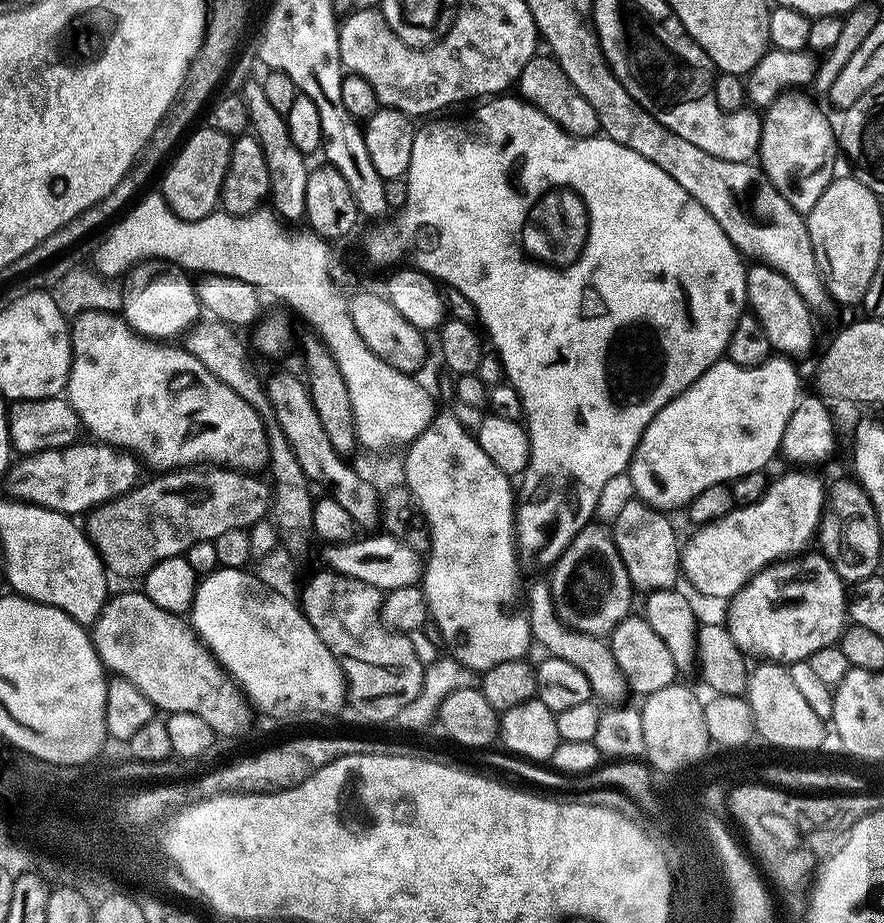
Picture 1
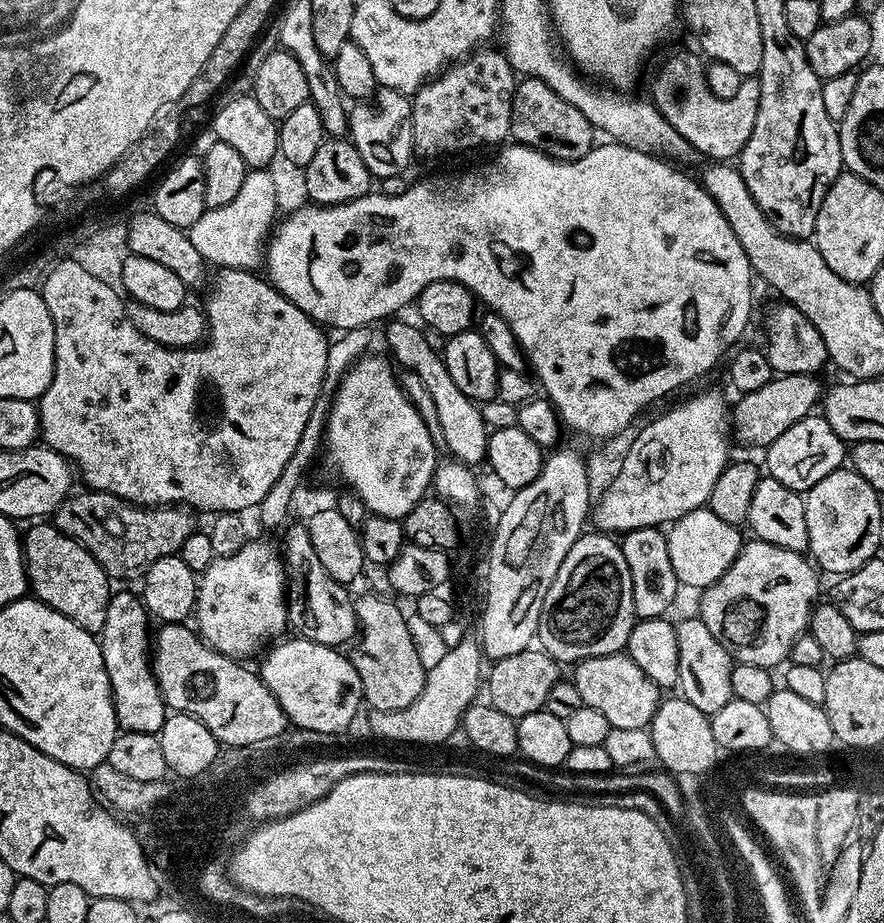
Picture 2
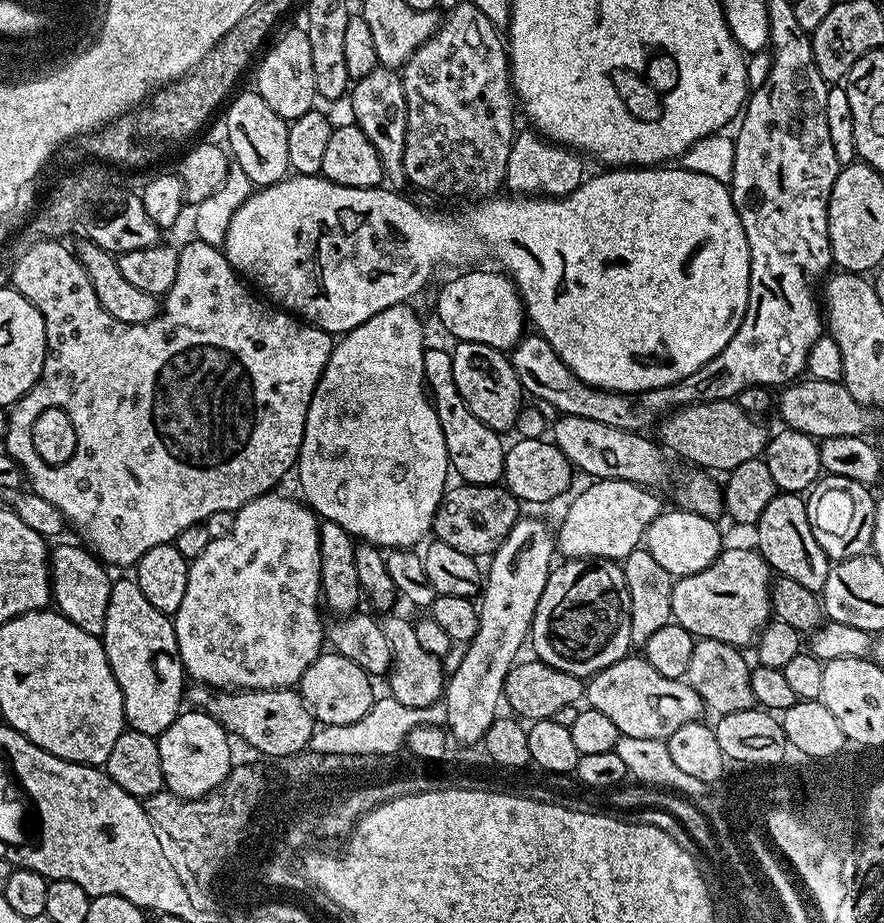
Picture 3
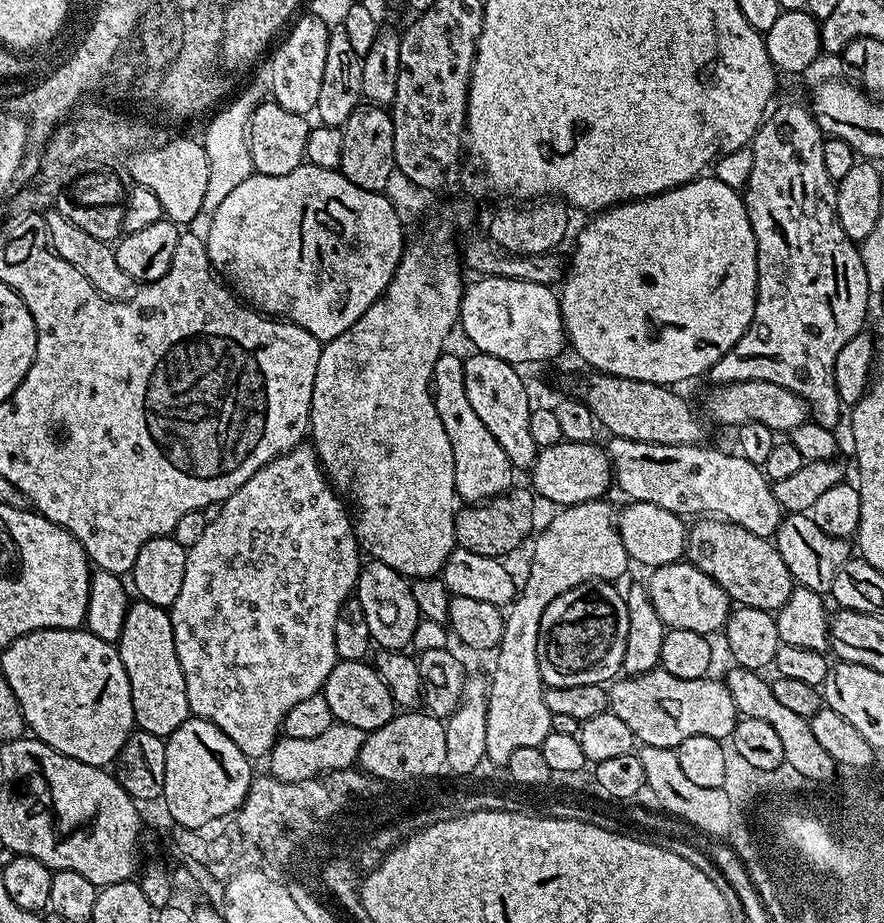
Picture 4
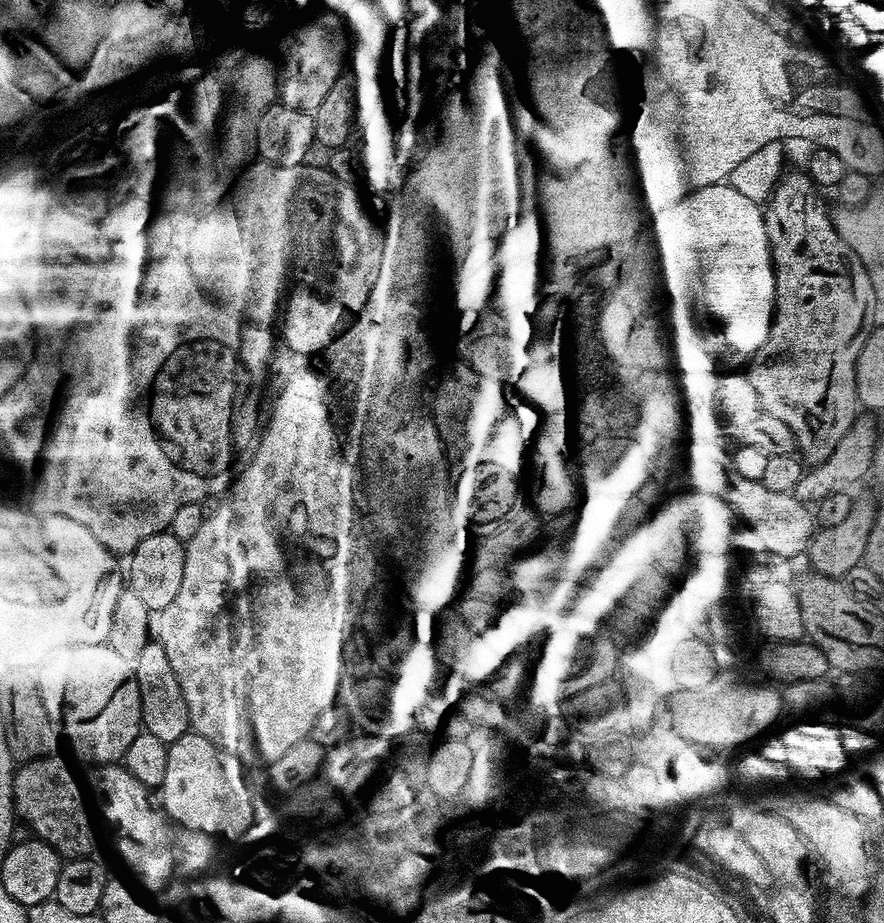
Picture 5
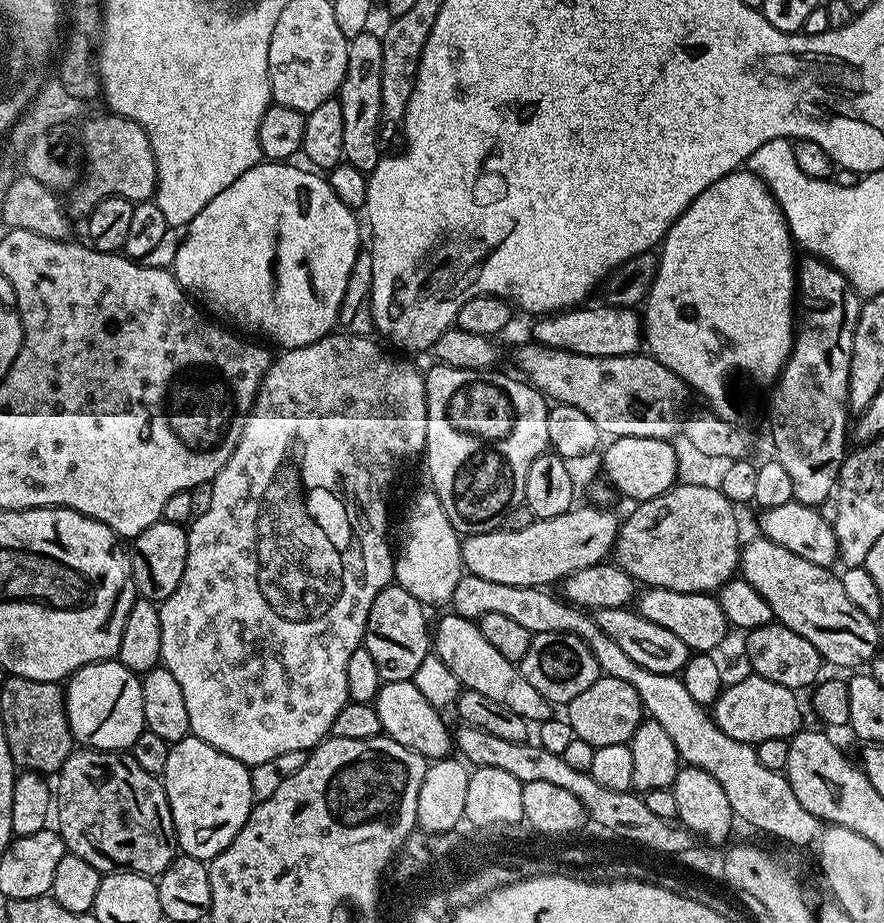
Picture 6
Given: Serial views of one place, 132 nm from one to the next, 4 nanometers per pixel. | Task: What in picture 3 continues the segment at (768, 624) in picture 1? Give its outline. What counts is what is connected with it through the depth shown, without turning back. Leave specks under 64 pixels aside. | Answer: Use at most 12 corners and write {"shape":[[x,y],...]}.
{"shape":[[728,548],[672,585],[693,638],[741,650],[773,619],[774,573]]}

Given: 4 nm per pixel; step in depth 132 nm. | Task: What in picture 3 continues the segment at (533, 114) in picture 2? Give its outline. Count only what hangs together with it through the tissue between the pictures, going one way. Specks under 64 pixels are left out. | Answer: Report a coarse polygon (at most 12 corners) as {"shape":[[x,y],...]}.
{"shape":[[535,130],[517,131],[504,179],[512,194],[563,198],[583,159]]}

